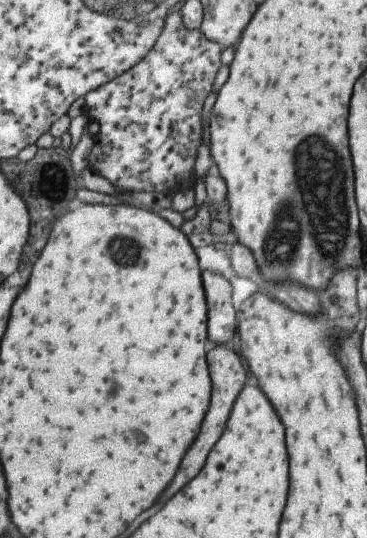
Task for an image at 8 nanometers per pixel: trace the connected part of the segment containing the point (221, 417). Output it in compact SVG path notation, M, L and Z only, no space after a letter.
M214 346L208 354L206 354L206 362L208 362L208 374L210 374L210 380L212 380L212 394L210 394L210 404L208 404L208 410L206 410L206 416L200 424L200 430L194 438L194 442L188 446L188 450L184 452L182 460L180 460L180 466L174 474L174 478L170 480L170 484L166 486L166 490L162 492L162 498L170 498L174 496L186 482L190 482L190 478L194 478L194 474L198 474L198 470L202 468L204 460L206 460L206 454L210 452L210 448L214 446L214 442L220 438L222 434L225 422L228 418L228 412L232 408L235 397L238 396L240 389L244 386L244 380L246 380L246 372L238 360L238 356L232 352L232 350L226 350L224 346Z

